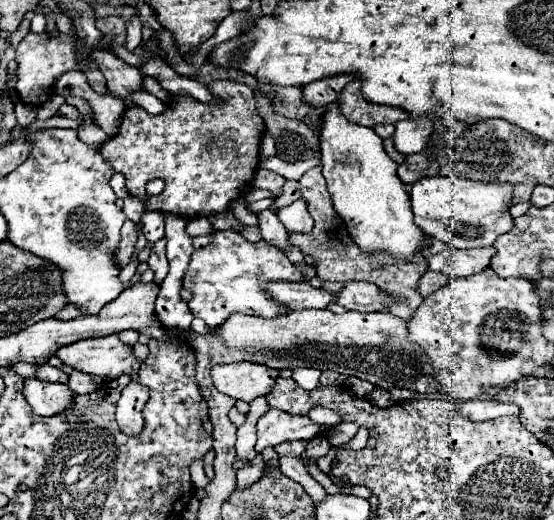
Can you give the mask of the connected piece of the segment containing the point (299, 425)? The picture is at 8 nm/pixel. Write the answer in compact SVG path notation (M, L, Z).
M268 410L256 424L258 442L256 452L261 453L268 446L278 446L288 440L312 440L324 432L324 428L316 428L308 416L292 416L284 410Z

